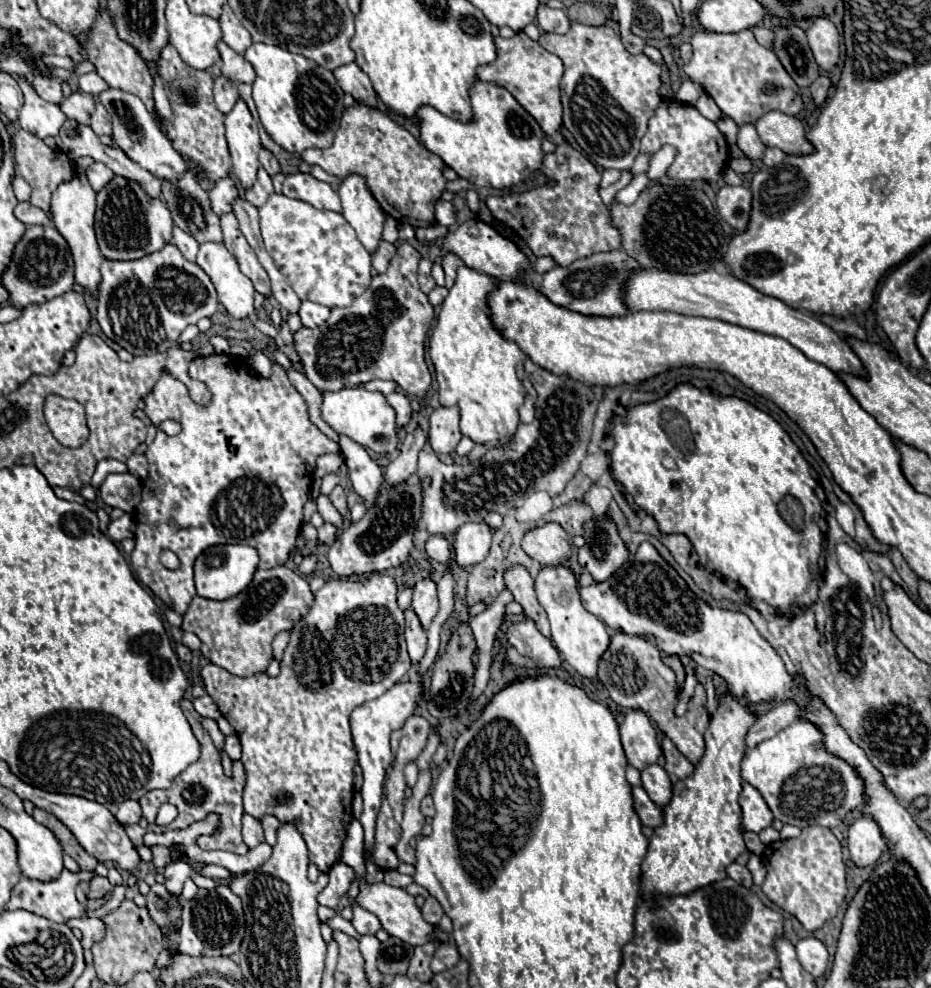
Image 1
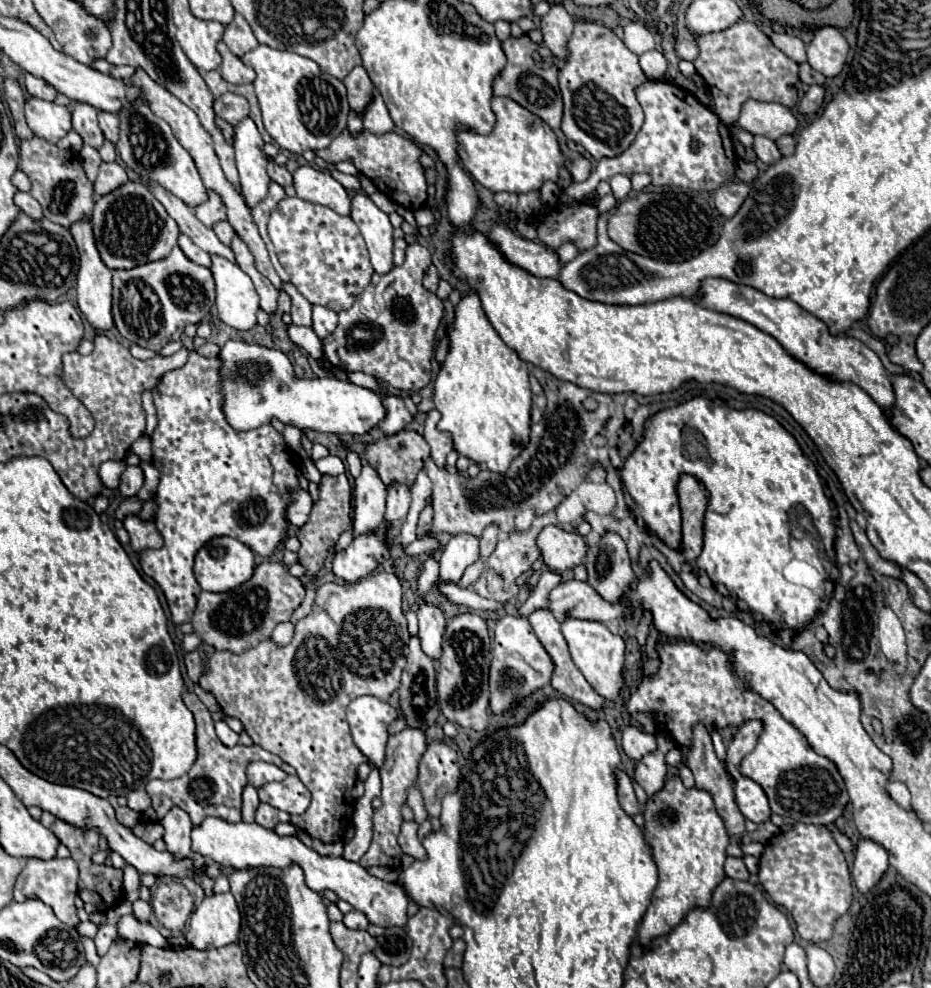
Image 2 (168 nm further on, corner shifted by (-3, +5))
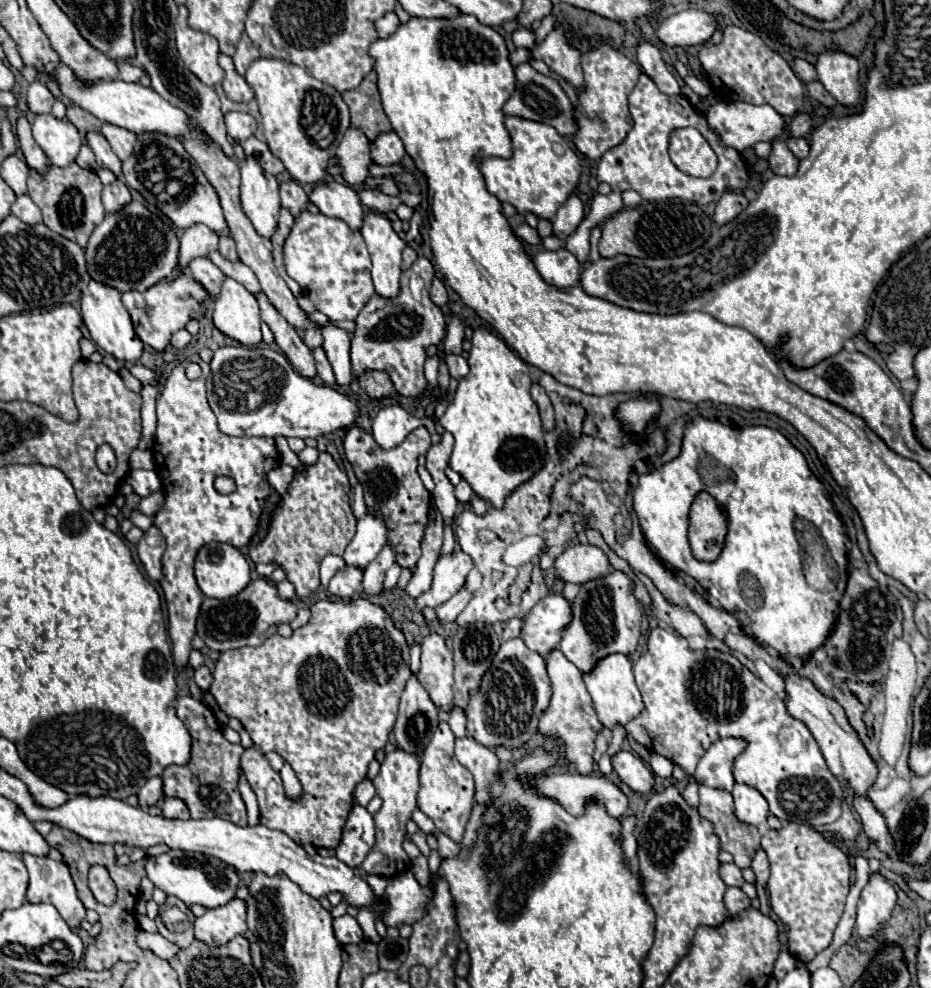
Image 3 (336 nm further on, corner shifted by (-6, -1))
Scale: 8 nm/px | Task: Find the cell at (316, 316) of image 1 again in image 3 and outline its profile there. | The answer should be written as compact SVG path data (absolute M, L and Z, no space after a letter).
M334 324L322 326L322 336L324 336L324 352L334 368L336 374L336 384L344 386L354 380L350 374L350 334L344 328L338 328Z

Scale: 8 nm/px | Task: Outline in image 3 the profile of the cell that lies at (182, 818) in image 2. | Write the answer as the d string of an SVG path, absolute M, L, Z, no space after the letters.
M164 798L162 800L162 816L168 820L188 820L188 808L178 798Z

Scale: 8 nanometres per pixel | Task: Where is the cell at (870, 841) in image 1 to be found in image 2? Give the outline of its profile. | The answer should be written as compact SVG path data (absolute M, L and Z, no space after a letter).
M861 840L857 844L851 878L861 894L867 894L873 886L877 886L887 868L887 852L879 844L871 840Z

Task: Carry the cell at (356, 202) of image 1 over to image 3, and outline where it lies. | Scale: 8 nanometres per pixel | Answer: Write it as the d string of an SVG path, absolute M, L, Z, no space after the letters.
M368 212L360 228L364 242L372 258L372 280L376 294L392 298L400 288L402 250L406 242L392 230L390 220L384 214Z

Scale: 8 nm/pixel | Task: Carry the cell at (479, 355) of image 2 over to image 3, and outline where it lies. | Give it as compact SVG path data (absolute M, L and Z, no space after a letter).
M484 326L472 334L468 366L468 376L458 382L452 402L440 418L442 428L454 436L450 468L462 474L480 498L502 508L504 498L538 472L544 456L540 414L530 396L530 366Z

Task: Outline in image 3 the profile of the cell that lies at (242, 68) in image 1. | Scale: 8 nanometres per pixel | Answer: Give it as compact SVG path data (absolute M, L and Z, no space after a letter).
M220 54L218 64L220 64L220 66L224 68L224 72L226 72L224 82L222 82L226 96L228 96L230 100L234 100L234 102L250 102L250 100L254 98L254 90L252 90L252 86L246 82L246 78L236 72L236 68L234 68L234 64L232 64L232 58L226 56L226 54Z

